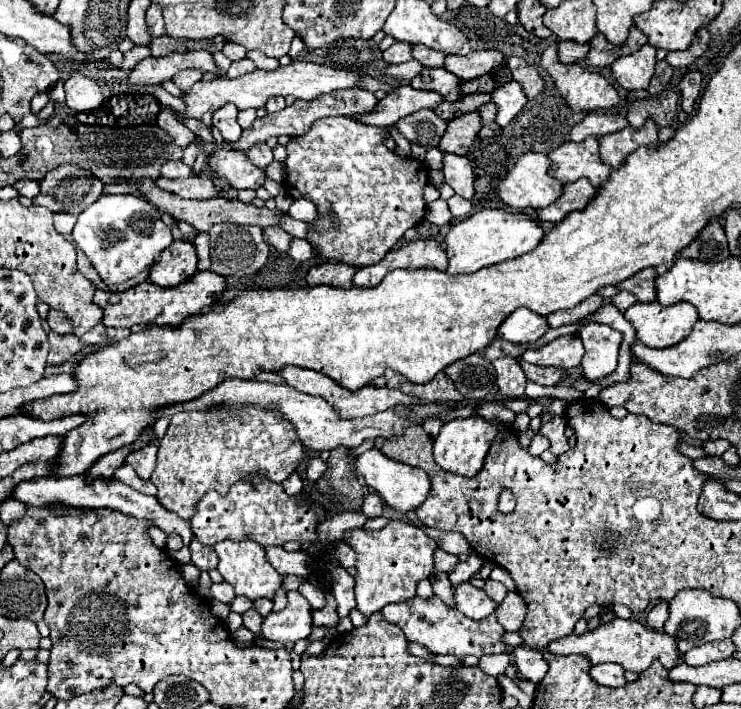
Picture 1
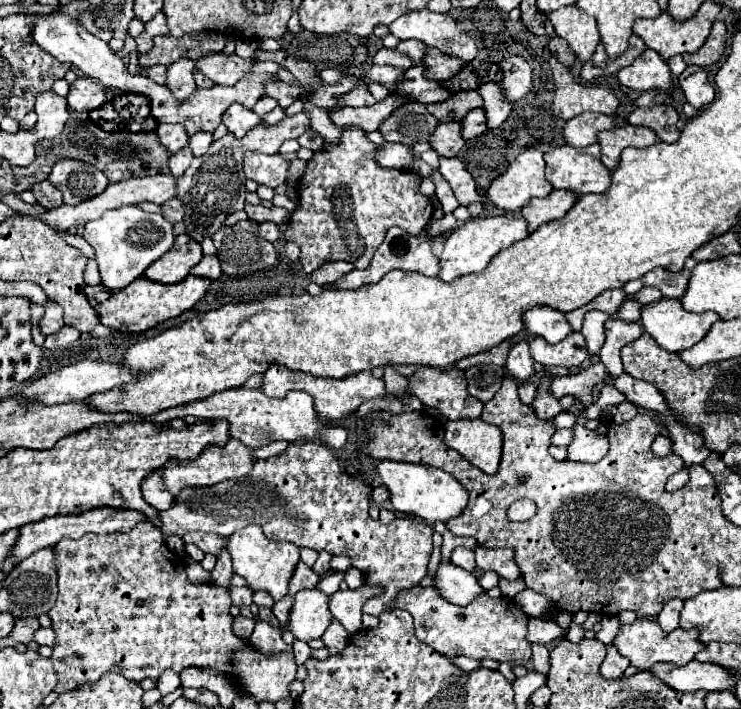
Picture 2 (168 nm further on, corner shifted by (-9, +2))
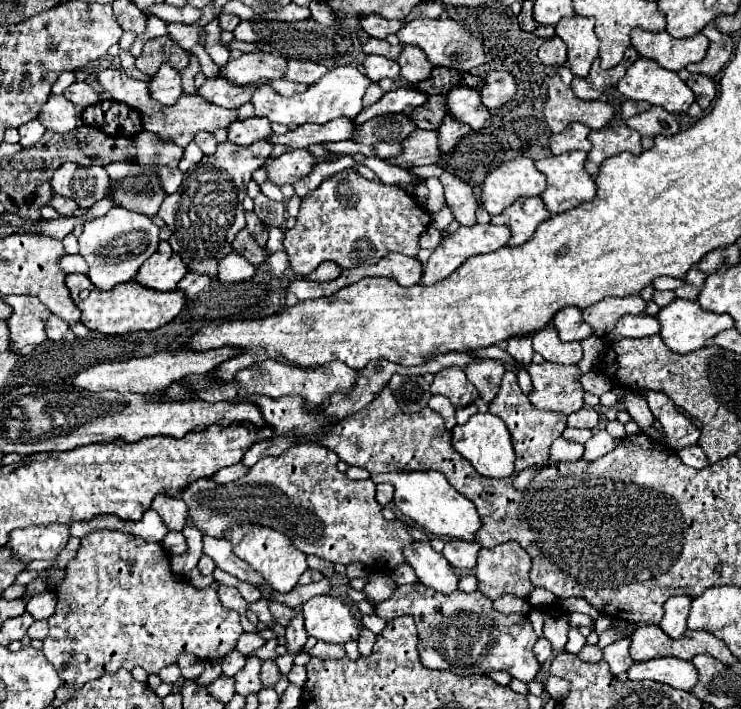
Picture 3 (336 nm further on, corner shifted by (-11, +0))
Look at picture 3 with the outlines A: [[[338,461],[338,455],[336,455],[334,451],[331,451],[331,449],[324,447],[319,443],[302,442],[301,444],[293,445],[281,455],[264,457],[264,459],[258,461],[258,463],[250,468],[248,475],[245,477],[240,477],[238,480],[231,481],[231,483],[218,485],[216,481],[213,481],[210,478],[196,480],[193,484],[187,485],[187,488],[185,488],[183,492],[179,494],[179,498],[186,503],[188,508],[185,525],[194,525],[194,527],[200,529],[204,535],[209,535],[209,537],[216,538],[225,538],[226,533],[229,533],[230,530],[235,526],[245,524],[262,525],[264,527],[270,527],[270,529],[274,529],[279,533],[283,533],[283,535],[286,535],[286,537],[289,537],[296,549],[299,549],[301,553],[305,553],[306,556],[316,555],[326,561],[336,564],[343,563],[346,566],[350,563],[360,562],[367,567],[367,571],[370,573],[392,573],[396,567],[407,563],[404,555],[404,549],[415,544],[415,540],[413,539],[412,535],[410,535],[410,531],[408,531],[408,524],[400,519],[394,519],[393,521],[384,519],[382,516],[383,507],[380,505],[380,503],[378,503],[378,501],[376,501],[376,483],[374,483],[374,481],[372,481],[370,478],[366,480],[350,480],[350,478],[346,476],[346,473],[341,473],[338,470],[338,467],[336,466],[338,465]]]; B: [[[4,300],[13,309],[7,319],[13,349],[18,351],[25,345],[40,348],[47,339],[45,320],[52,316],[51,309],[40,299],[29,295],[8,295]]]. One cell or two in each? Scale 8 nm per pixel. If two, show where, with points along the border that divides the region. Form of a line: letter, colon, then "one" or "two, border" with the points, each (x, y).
A: one
B: one

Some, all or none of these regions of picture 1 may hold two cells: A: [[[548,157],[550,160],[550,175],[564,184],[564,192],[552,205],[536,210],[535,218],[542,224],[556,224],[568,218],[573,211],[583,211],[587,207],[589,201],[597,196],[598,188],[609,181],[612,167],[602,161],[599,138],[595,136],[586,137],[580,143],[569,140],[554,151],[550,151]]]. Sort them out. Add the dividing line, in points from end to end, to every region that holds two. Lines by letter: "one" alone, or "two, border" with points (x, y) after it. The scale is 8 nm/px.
A: two, border (564, 184), (584, 176), (597, 188)

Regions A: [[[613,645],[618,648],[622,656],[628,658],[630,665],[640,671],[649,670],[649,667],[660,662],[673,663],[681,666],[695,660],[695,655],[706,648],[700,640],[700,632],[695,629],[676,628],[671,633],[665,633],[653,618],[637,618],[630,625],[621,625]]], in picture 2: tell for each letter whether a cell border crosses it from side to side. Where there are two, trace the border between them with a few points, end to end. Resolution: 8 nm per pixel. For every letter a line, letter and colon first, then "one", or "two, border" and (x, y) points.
A: one

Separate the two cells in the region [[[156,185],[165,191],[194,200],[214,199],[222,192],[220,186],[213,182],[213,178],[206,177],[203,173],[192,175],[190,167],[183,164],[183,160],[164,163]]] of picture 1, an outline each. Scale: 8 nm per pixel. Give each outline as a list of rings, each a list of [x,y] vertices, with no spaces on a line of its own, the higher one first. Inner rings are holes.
[[[183,160],[167,161],[160,169],[160,177],[164,179],[187,178],[190,175],[192,175],[191,169],[183,164]]]
[[[203,173],[177,179],[164,179],[159,176],[156,179],[156,185],[161,186],[165,191],[194,200],[214,199],[222,192],[220,186],[213,182],[213,178],[206,177]]]

